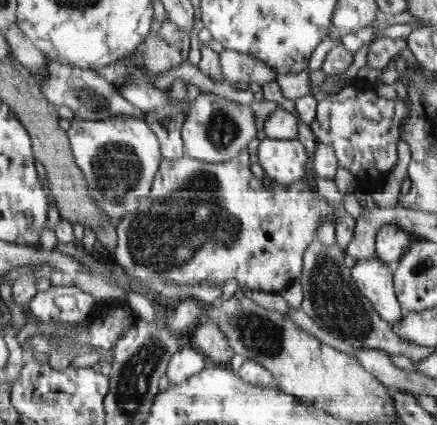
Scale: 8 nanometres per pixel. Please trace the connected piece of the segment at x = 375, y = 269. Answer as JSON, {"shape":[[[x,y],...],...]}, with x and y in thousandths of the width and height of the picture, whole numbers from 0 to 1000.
{"shape":[[[856,602],[817,614],[803,633],[822,682],[842,696],[856,725],[915,786],[915,758],[924,751],[927,729],[902,675],[904,626]]]}

